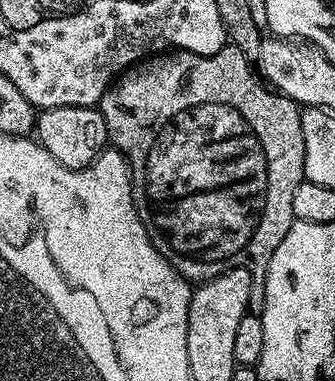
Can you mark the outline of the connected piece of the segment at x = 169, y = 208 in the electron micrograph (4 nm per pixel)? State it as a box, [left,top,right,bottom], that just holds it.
[100,44,306,284]

